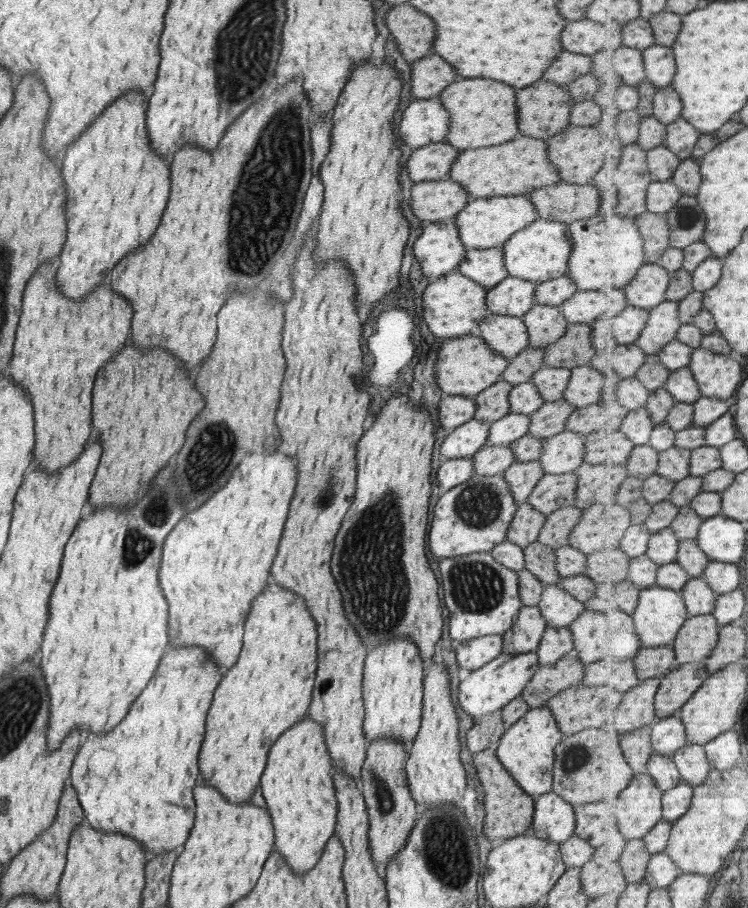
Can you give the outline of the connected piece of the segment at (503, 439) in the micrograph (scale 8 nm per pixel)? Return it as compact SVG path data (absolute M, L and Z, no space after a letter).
M511 414L491 424L487 439L490 445L509 445L529 434L530 417L524 414Z

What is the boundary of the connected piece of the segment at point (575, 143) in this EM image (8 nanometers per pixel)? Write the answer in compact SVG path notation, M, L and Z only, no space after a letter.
M602 125L566 126L564 132L560 131L547 142L550 163L558 169L561 182L579 185L592 183L593 176L602 167L607 165L618 167L622 163L627 146L615 128L605 128Z

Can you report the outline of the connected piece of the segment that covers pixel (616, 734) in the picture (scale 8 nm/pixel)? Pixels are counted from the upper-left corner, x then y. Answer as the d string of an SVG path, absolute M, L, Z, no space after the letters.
M602 726L587 728L561 740L555 748L551 790L574 808L602 799L617 799L638 774L625 755L621 743L622 734L616 727L609 729Z

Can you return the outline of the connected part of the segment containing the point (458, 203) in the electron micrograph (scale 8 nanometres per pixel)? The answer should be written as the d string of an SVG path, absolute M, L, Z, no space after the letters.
M449 178L414 183L407 197L414 216L426 223L454 218L471 200L463 186Z

